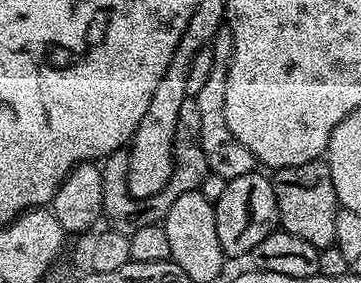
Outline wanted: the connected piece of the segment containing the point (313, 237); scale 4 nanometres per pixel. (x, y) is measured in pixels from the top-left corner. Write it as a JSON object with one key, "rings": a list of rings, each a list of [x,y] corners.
{"rings":[[[322,160],[296,164],[292,168],[273,171],[272,181],[281,229],[288,231],[292,236],[300,236],[300,240],[312,244],[318,251],[335,245],[336,216],[340,203],[336,196],[336,184],[332,184],[329,165]]]}

